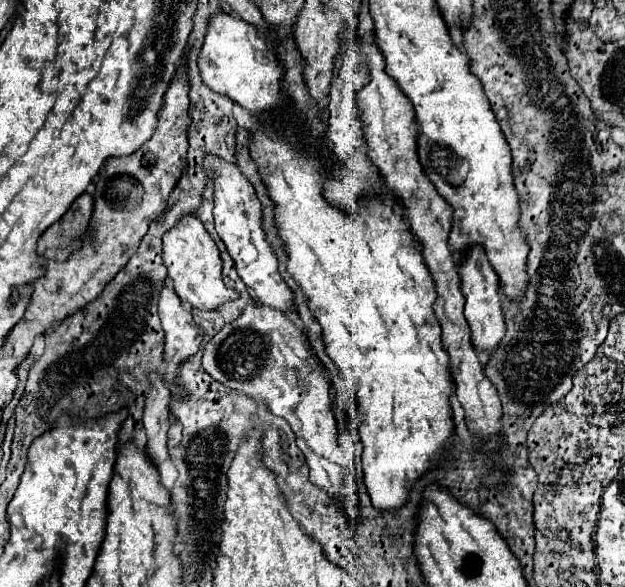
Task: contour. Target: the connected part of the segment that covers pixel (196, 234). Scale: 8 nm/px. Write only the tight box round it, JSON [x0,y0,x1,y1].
[164,214,238,310]

